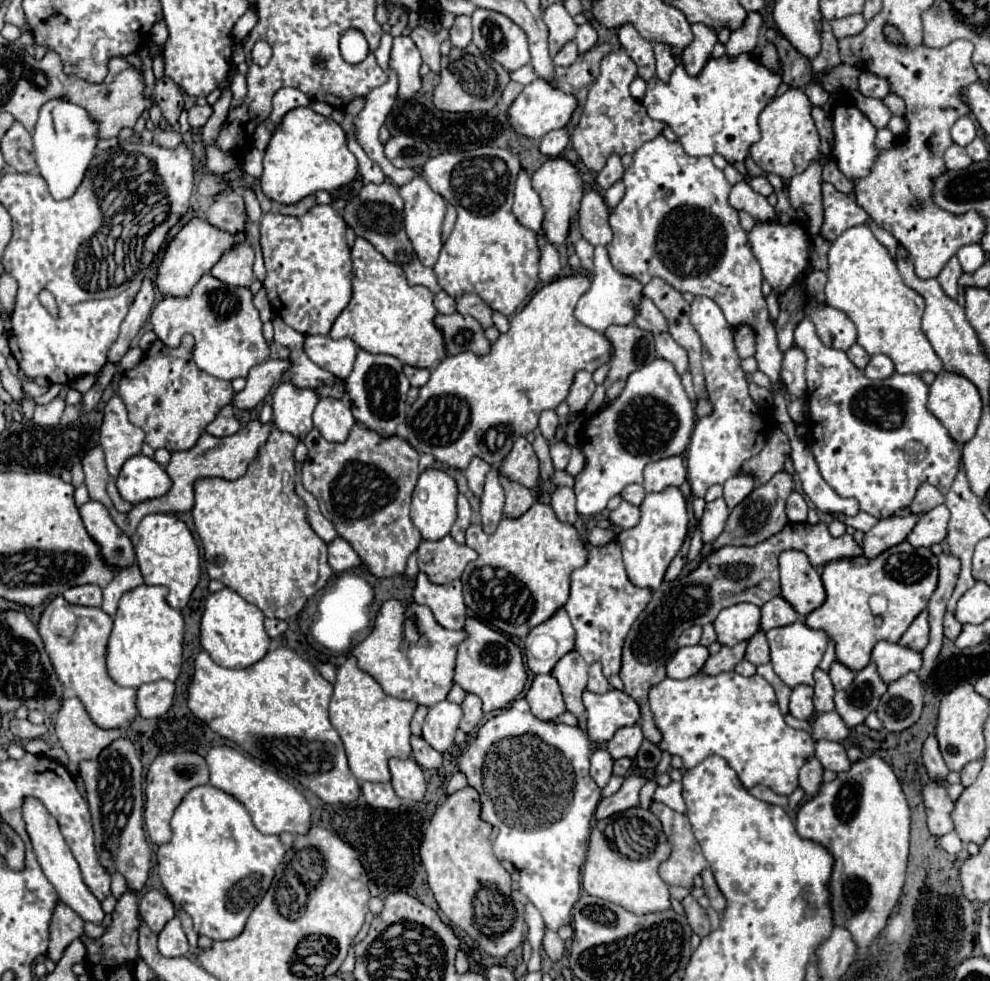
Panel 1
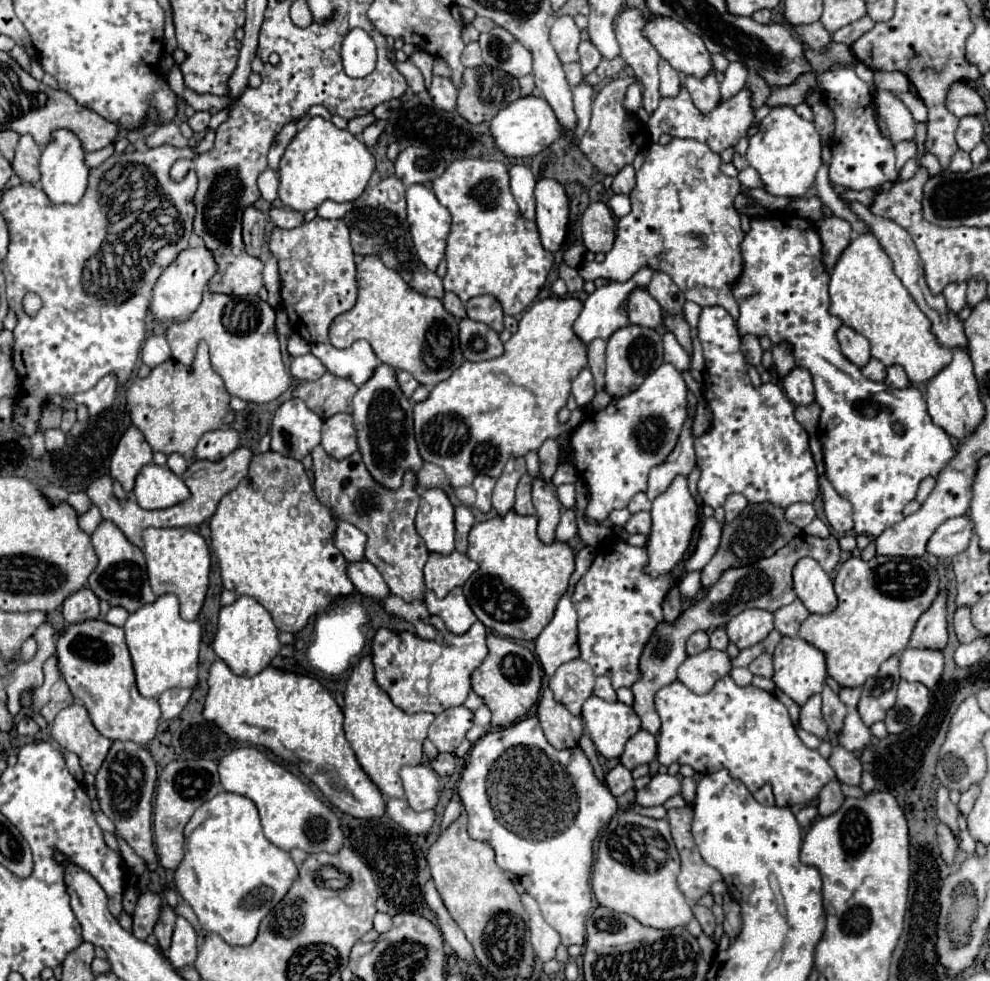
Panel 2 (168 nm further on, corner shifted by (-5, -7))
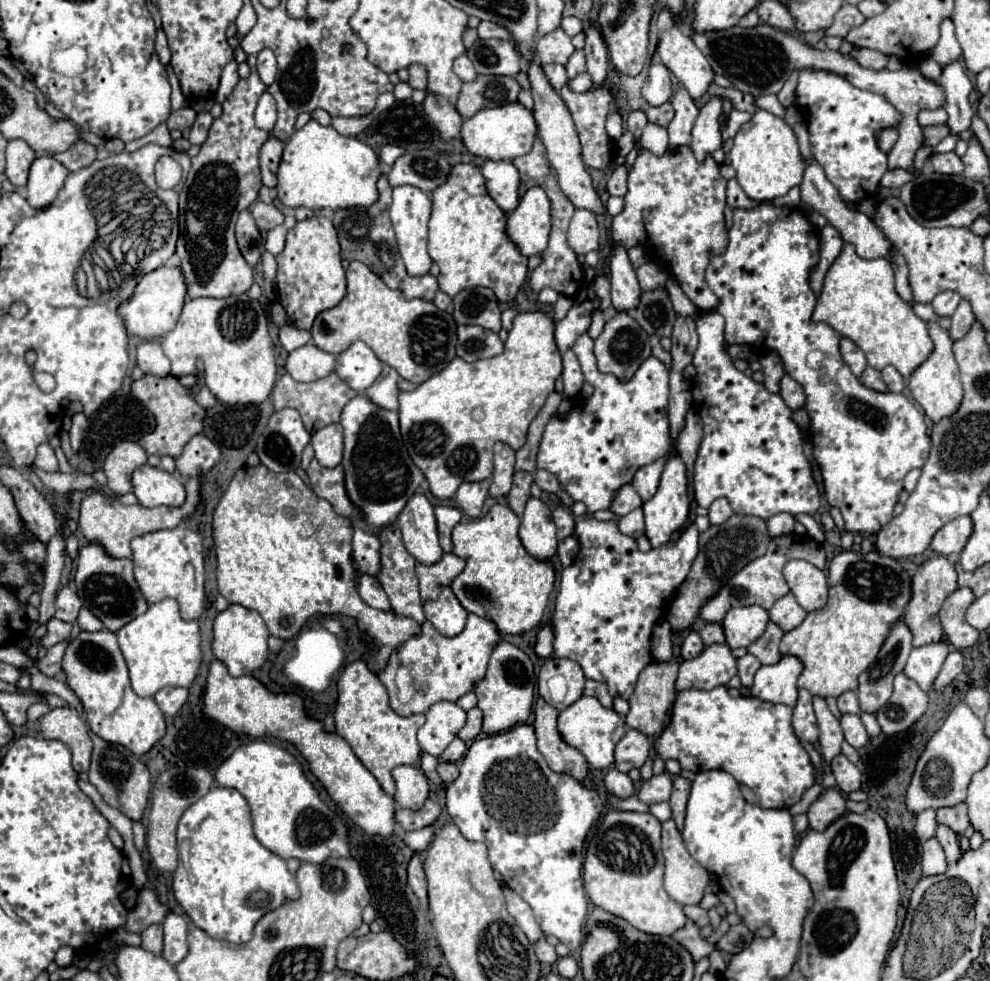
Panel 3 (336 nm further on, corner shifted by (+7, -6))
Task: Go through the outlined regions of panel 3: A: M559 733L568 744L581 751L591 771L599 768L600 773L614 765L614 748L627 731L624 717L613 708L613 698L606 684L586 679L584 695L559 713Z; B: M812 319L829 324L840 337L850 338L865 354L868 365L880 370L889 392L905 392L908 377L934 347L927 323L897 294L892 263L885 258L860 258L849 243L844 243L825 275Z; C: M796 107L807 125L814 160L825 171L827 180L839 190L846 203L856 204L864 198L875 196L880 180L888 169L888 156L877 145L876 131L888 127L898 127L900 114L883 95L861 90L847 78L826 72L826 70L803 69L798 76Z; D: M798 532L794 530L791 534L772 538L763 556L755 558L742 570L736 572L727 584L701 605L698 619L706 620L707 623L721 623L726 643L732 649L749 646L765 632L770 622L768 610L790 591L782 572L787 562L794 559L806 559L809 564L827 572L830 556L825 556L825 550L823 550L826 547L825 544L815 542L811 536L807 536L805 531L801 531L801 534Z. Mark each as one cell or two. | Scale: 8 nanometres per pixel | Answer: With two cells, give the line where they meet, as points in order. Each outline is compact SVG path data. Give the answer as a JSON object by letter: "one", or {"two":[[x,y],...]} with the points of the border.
{"A":{"two":[[584,695],[592,695],[604,706],[612,708]]},"B":{"two":[[880,370],[886,365],[892,365],[906,380]]},"C":"one","D":{"two":[[767,611],[760,605],[755,604],[736,606],[724,616],[721,623]]}}

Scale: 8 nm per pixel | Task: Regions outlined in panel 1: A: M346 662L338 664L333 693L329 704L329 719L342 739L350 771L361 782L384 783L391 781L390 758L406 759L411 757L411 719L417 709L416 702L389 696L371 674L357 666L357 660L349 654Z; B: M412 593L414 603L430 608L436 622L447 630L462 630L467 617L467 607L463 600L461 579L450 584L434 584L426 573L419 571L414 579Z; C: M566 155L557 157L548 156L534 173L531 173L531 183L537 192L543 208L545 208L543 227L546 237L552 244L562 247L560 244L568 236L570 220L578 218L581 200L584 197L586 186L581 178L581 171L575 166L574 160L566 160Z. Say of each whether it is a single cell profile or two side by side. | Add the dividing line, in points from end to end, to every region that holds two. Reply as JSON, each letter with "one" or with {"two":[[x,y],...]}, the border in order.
{"A":"one","B":"one","C":"one"}

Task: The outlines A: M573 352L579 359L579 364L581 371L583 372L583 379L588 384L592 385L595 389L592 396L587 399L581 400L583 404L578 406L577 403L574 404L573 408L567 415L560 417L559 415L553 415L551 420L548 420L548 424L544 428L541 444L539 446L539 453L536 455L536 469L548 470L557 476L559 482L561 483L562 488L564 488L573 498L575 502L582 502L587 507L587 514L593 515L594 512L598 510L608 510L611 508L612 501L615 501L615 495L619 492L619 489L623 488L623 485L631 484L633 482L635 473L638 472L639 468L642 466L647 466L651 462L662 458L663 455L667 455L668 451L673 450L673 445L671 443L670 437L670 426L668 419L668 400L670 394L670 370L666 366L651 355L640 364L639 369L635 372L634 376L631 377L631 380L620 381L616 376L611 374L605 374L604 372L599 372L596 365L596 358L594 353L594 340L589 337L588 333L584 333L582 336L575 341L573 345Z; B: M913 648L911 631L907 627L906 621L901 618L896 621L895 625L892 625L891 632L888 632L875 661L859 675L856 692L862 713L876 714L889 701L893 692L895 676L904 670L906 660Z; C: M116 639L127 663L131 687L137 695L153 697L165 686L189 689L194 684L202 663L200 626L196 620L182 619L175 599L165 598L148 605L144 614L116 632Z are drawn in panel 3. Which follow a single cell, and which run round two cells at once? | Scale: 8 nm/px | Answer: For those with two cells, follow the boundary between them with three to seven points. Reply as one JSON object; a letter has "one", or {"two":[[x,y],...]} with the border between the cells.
{"A":"one","B":"one","C":"one"}

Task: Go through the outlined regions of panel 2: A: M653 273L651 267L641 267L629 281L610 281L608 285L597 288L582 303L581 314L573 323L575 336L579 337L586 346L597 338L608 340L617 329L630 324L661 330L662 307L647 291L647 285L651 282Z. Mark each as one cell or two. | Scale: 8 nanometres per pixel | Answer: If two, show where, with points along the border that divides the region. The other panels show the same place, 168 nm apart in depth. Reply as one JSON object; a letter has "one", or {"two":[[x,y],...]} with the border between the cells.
{"A":{"two":[[646,288],[636,286],[628,294],[626,311],[630,323]]}}

